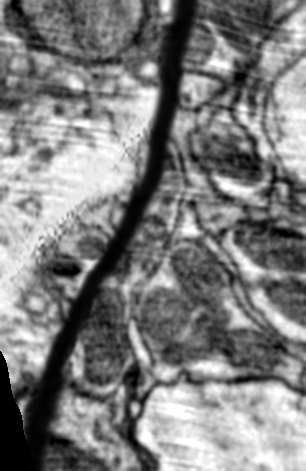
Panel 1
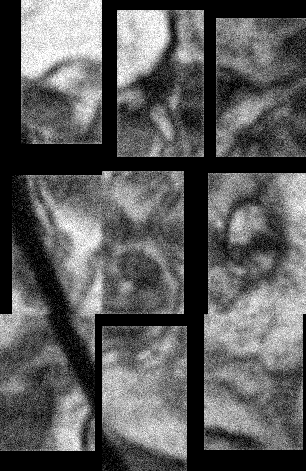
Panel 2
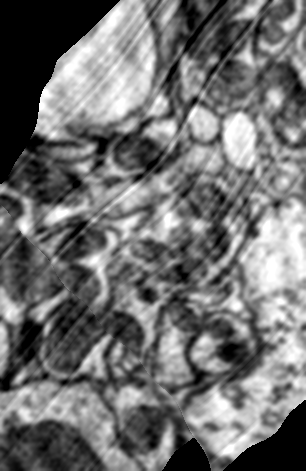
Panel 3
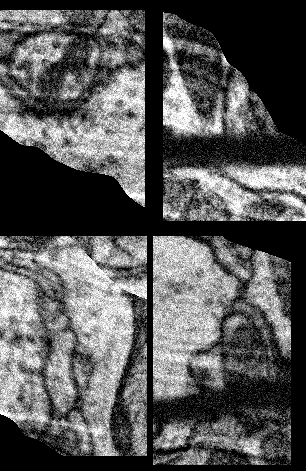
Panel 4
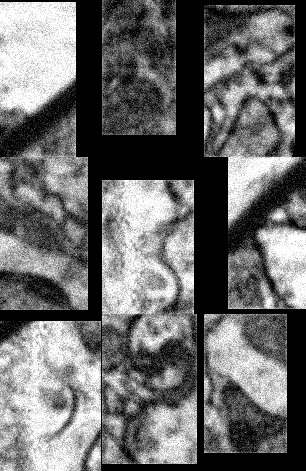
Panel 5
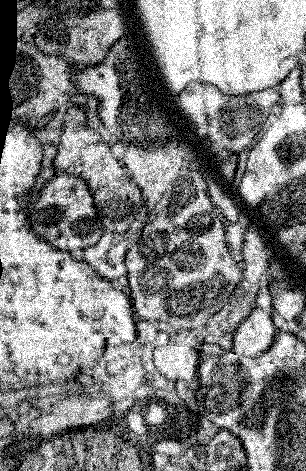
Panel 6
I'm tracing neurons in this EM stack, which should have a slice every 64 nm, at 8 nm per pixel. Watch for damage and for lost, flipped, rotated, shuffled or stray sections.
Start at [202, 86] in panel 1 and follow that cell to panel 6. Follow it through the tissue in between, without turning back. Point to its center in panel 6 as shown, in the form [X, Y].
[253, 337]

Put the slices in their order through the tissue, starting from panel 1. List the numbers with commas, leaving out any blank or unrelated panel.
1, 3, 6, 2, 4, 5

